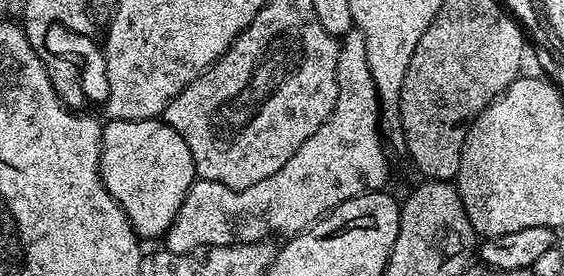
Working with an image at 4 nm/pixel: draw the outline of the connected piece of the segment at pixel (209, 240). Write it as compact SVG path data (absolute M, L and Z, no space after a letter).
M356 28L349 29L340 38L336 87L338 94L332 115L328 115L316 135L308 135L308 139L300 143L296 155L292 155L292 159L280 167L280 171L268 175L268 179L260 179L260 183L252 183L252 187L243 189L224 187L215 181L195 180L184 203L180 203L180 211L176 211L176 219L164 235L165 252L196 253L214 245L247 245L277 238L277 233L301 233L340 203L361 193L381 190L385 186L382 184L390 177L390 161L386 158L388 149L382 140L382 130L378 128L378 92L376 83L372 83L372 71L368 71L368 47L364 47L364 35Z

